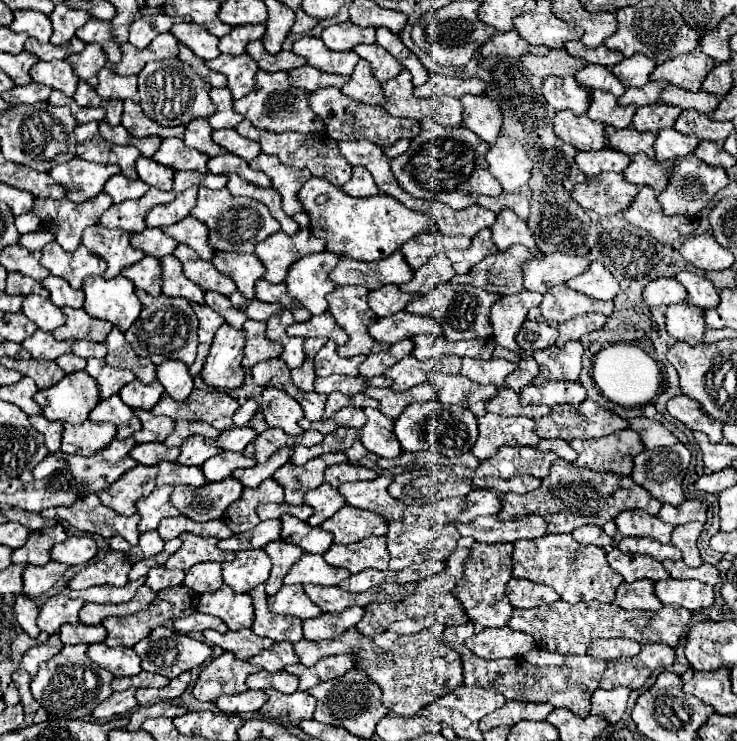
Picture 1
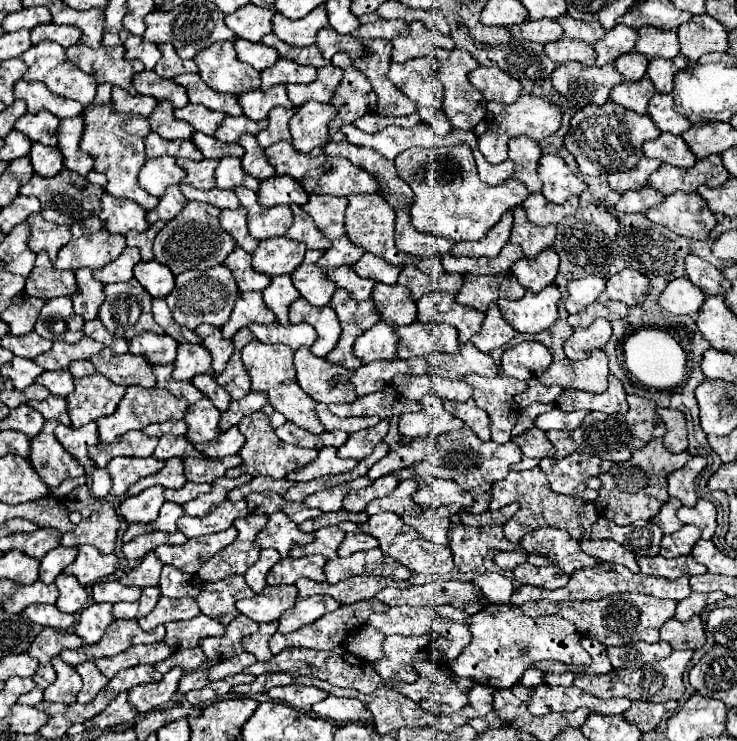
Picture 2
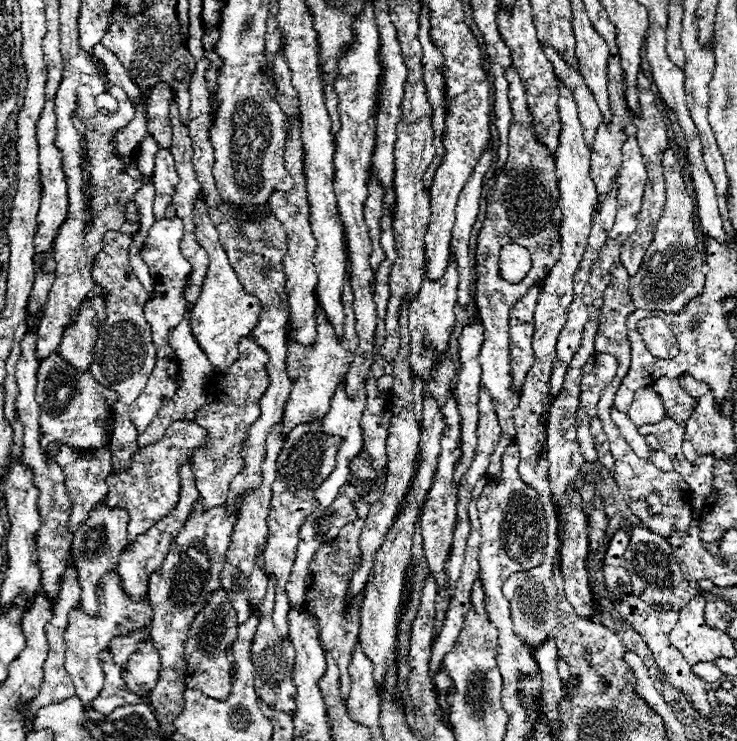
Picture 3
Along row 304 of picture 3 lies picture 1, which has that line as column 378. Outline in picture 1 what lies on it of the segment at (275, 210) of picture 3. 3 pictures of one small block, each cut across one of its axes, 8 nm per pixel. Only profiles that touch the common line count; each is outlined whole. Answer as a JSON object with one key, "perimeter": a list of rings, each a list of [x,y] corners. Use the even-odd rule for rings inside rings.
{"perimeter":[[[386,284],[386,286],[378,288],[378,290],[372,290],[370,296],[368,296],[370,308],[372,308],[380,318],[392,316],[392,314],[404,310],[410,300],[412,300],[412,296],[406,294],[406,292],[402,292],[402,290],[400,290],[398,286],[394,286],[394,284],[390,284],[390,286]]]}

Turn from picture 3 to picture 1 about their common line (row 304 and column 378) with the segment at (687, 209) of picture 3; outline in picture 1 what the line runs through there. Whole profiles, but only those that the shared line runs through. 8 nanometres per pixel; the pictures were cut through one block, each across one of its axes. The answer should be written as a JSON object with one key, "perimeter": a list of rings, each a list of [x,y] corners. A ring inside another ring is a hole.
{"perimeter":[[[435,622],[432,628],[418,634],[400,636],[392,632],[382,632],[372,638],[362,636],[356,628],[348,628],[342,636],[310,642],[300,640],[294,644],[294,652],[302,664],[312,666],[316,660],[340,652],[352,652],[356,656],[356,666],[360,666],[376,684],[382,688],[384,706],[398,716],[414,716],[422,706],[450,694],[462,684],[462,658],[456,650],[447,646],[443,637],[444,624]]]}

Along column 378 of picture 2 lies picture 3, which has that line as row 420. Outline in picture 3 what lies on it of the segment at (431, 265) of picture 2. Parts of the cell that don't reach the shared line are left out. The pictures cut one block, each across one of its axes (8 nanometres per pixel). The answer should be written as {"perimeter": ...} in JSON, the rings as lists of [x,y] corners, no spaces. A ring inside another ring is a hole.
{"perimeter":[[[244,338],[238,344],[240,358],[230,366],[228,374],[214,374],[208,380],[208,402],[202,406],[194,418],[196,424],[208,430],[208,442],[206,448],[198,450],[194,454],[194,482],[196,490],[202,498],[204,508],[214,508],[226,502],[228,486],[236,474],[240,474],[246,466],[242,458],[242,446],[248,436],[248,428],[260,418],[260,398],[266,392],[270,384],[270,376],[266,372],[268,354],[264,348],[260,348],[252,338]]]}

